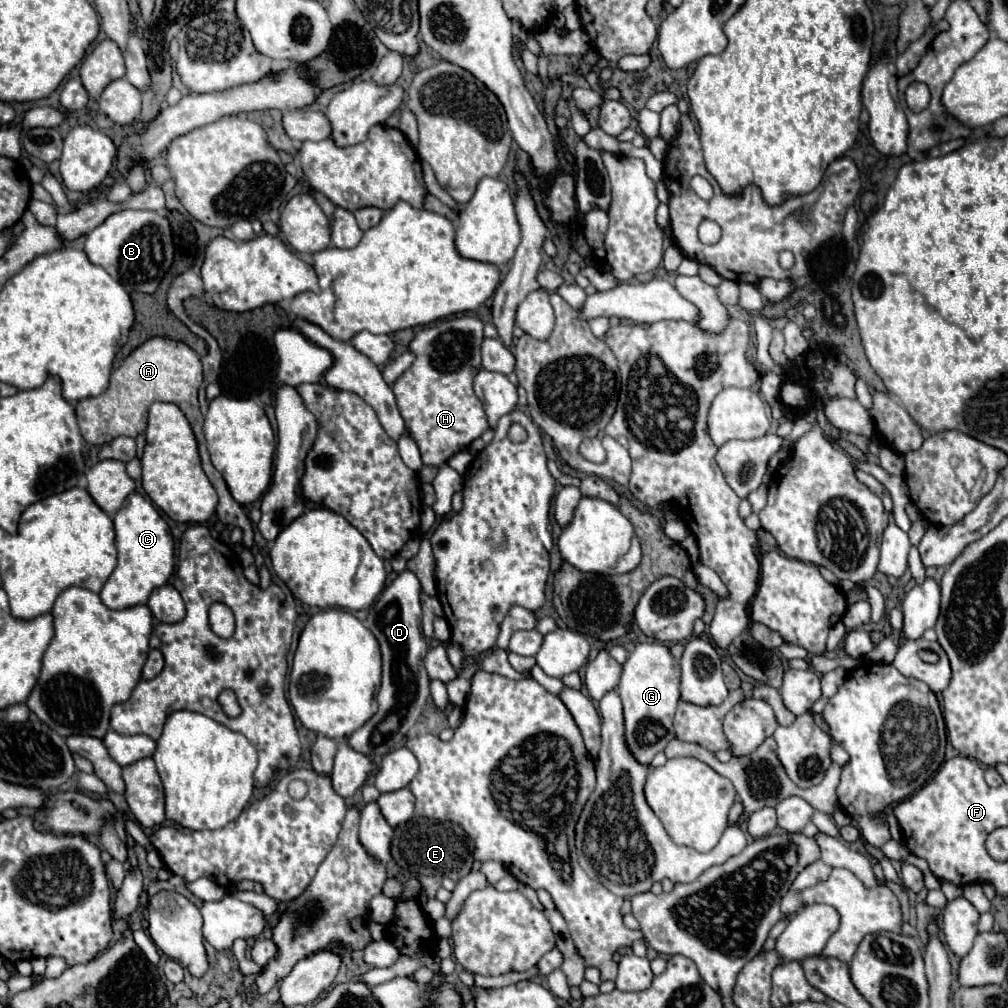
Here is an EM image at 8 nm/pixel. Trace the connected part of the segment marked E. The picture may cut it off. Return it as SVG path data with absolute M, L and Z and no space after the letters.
M411 818L409 822L395 828L395 836L391 842L393 860L403 866L403 872L409 876L447 876L453 882L461 880L473 870L473 850L475 844L465 834L459 824L453 822L437 822L427 818Z

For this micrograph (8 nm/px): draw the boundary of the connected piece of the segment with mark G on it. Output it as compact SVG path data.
M643 642L627 656L617 684L625 712L625 742L633 758L649 766L653 756L675 738L673 716L679 702L679 664L661 642Z

